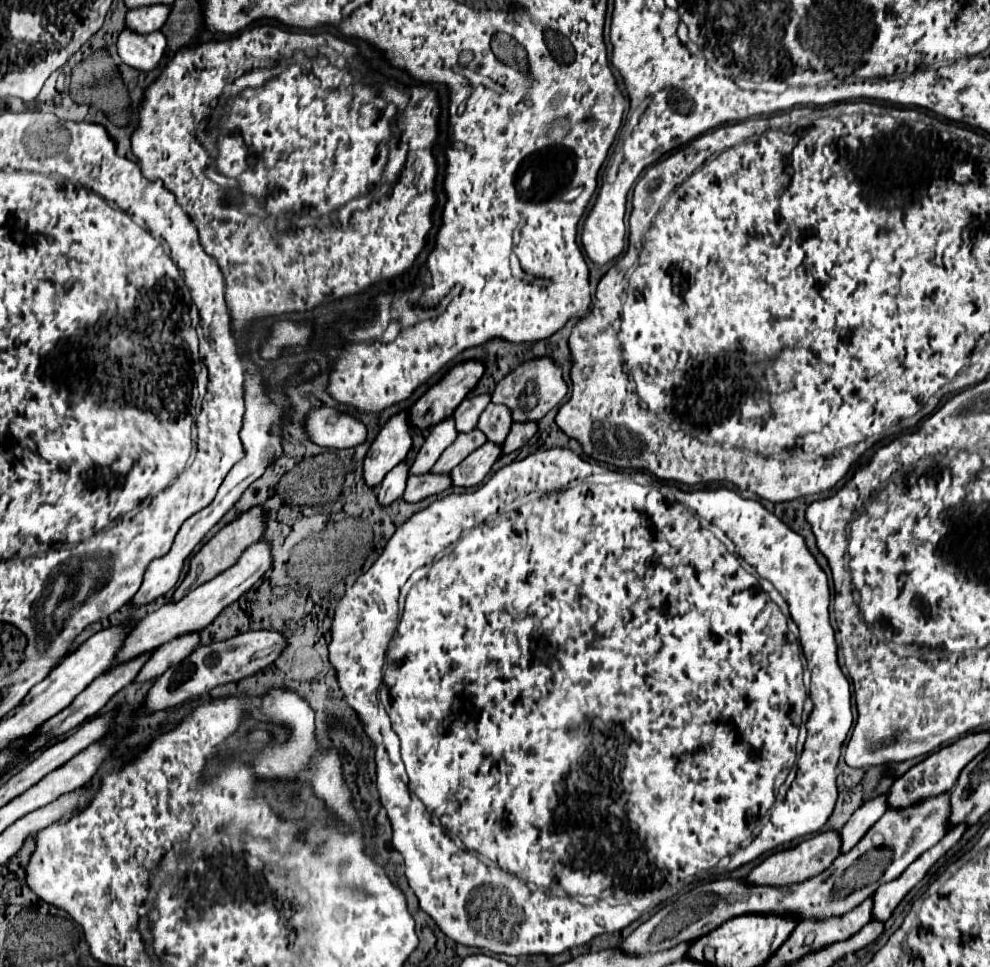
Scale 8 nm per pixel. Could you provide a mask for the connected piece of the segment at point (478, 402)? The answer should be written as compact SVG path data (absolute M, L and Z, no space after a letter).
M489 394L475 396L475 398L465 398L465 400L457 406L457 410L455 410L455 414L453 414L457 432L471 432L471 430L475 430L479 416L481 416L481 412L487 408L489 402L491 402L491 396L489 396Z

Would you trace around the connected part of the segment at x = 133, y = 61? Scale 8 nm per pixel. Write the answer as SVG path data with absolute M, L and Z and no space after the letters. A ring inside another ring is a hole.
M123 30L117 40L117 52L123 64L135 70L155 70L165 52L165 36L161 32L151 32L149 36L139 36L135 32Z

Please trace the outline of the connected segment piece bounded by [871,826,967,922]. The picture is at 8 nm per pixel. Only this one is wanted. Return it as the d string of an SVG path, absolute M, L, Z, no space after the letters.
M955 826L953 830L949 830L947 836L943 836L943 840L939 844L935 844L935 848L931 848L931 852L925 852L923 856L919 856L919 860L915 860L915 864L909 864L909 868L903 872L903 876L899 876L899 880L893 880L891 884L883 884L883 888L877 888L877 892L873 894L871 920L887 922L889 916L893 914L893 910L899 906L899 902L909 894L909 890L919 880L923 880L923 876L929 872L929 868L941 856L945 856L949 848L953 848L959 842L965 828L967 826Z

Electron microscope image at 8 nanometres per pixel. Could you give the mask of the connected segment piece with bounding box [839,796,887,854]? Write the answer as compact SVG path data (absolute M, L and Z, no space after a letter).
M877 796L873 800L867 800L851 818L849 822L841 828L839 836L841 836L841 854L849 852L865 834L867 830L885 814L885 796Z

